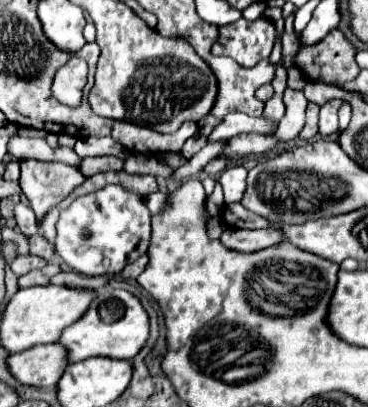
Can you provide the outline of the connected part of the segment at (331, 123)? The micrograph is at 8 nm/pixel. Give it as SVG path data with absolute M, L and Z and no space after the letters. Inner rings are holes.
M331 99L320 108L318 131L321 133L321 137L331 137L341 131L338 123L339 105L341 105L341 99Z

